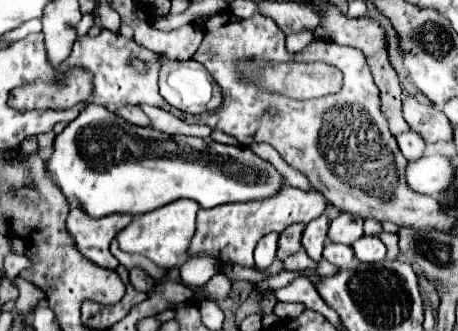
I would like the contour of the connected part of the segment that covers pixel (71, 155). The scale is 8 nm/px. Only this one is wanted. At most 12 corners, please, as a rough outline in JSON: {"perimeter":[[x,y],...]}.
{"perimeter":[[88,105],[46,169],[92,219],[272,197],[250,149]]}

